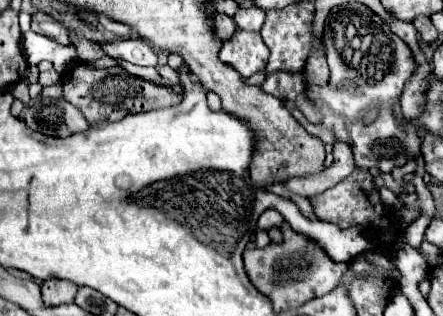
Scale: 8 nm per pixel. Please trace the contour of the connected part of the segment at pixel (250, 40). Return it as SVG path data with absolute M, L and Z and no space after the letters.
M236 31L232 39L222 43L220 61L232 65L242 77L250 77L260 71L258 63L268 61L268 47L264 45L260 33L254 31Z

